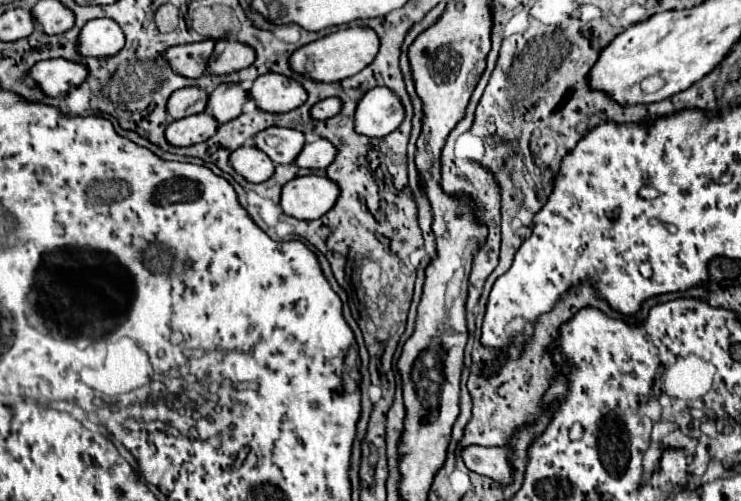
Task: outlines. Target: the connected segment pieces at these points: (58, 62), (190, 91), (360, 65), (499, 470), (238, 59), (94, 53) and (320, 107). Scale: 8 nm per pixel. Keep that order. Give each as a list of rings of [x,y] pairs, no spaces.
[[[49,59],[33,65],[27,77],[33,79],[45,95],[59,97],[67,93],[71,87],[79,87],[85,81],[87,73],[81,63],[65,59]]]
[[[197,87],[177,89],[167,99],[167,115],[177,121],[177,119],[195,115],[195,113],[201,113],[205,111],[205,97],[207,93]]]
[[[363,27],[339,29],[313,43],[299,47],[289,57],[289,67],[295,73],[299,73],[307,79],[313,79],[317,83],[335,83],[335,81],[347,79],[347,77],[359,73],[361,69],[365,69],[377,55],[377,49],[379,49],[379,41],[377,41],[377,35],[373,33],[373,29],[363,29]]]
[[[469,445],[461,449],[461,459],[469,471],[487,475],[497,483],[511,483],[509,449],[485,449],[479,445]]]
[[[217,41],[207,63],[207,71],[211,75],[229,75],[249,65],[253,65],[253,49],[241,43]]]
[[[93,19],[87,21],[85,27],[79,33],[77,53],[81,57],[95,57],[95,59],[107,59],[117,55],[125,45],[125,35],[121,33],[121,27],[115,21]]]
[[[329,97],[329,99],[323,99],[323,101],[315,103],[309,109],[309,115],[311,115],[311,119],[323,121],[323,119],[329,119],[329,117],[337,115],[339,111],[341,111],[341,101],[337,101],[337,97]]]

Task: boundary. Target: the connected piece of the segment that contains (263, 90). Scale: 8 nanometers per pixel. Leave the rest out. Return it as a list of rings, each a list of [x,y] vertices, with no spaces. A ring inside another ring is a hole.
[[[267,73],[267,75],[261,75],[253,81],[253,87],[247,91],[249,93],[249,99],[255,101],[255,105],[261,109],[261,111],[267,111],[267,113],[287,113],[299,105],[303,105],[307,101],[307,93],[305,89],[301,89],[301,85],[293,79],[287,79],[279,73]]]

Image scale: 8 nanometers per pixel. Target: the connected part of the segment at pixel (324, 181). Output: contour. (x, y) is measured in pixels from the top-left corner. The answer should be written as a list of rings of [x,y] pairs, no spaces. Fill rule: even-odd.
[[[305,175],[283,185],[279,205],[285,215],[311,221],[325,215],[335,205],[337,197],[339,187],[331,179]]]

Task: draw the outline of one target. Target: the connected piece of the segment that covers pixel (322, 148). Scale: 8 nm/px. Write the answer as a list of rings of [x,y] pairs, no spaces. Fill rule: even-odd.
[[[315,139],[313,143],[307,143],[301,153],[295,159],[297,167],[307,167],[307,169],[325,169],[327,165],[333,163],[337,149],[325,139]]]

